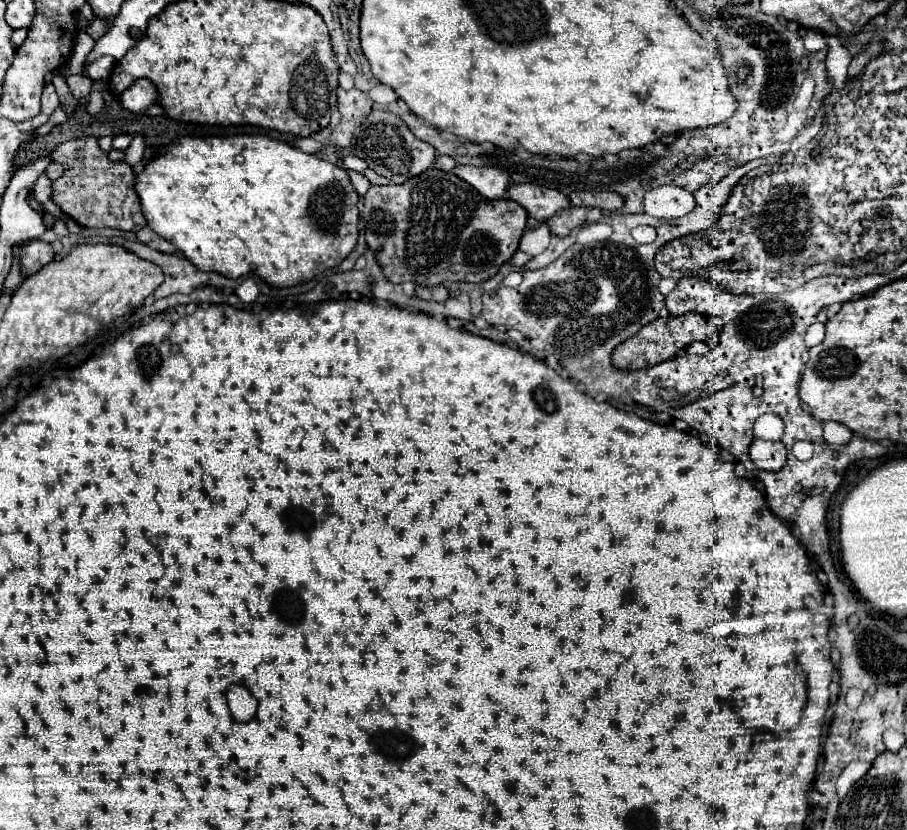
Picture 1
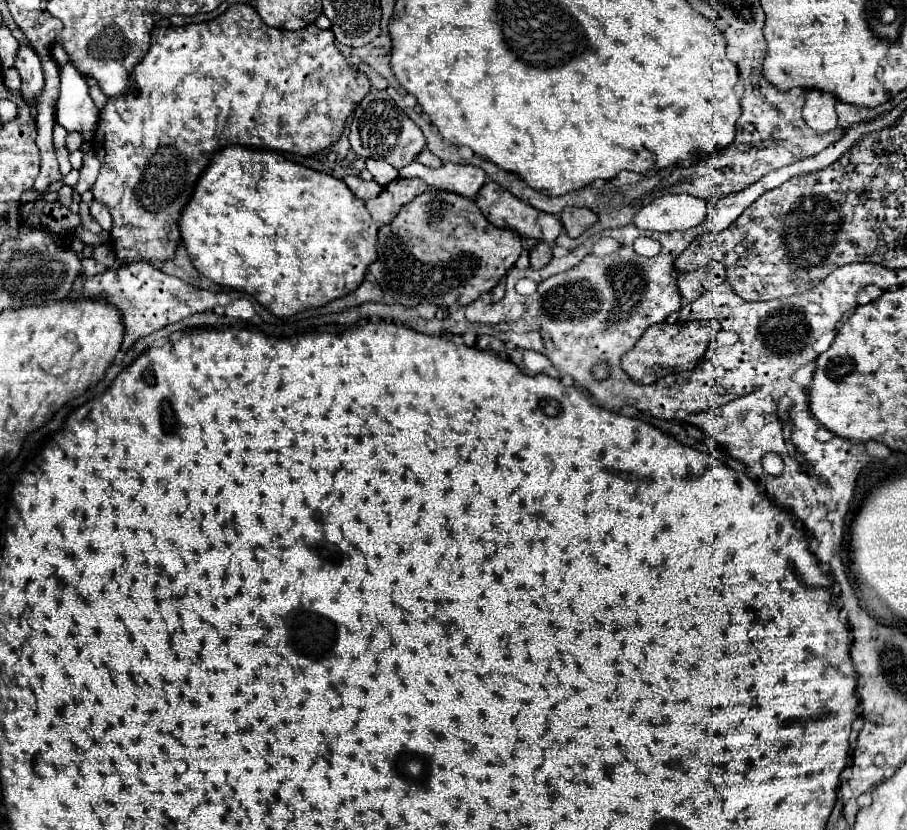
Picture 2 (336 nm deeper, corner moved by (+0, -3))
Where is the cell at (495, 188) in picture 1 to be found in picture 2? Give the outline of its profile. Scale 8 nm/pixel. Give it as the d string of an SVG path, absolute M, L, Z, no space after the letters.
M412 161L404 169L400 169L400 177L418 177L424 179L430 187L440 191L450 191L464 197L474 197L486 181L486 173L474 165L460 165L446 161L438 169L424 167L418 161Z

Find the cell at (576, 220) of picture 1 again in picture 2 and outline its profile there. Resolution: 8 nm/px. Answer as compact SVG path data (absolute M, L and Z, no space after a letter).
M538 243L536 247L530 249L530 267L532 269L540 269L544 267L548 261L552 259L552 247L548 243Z

